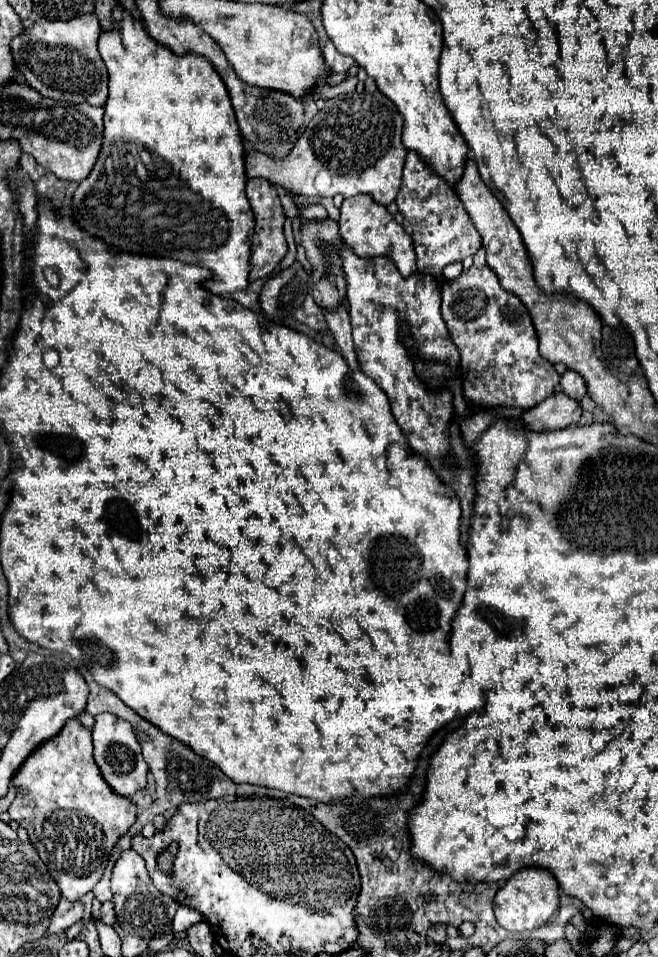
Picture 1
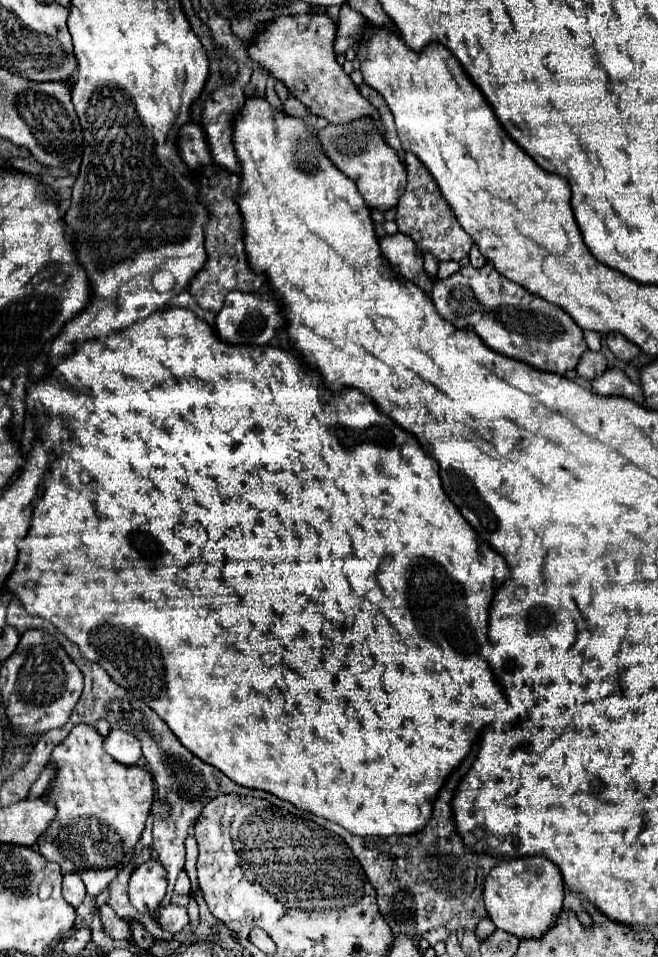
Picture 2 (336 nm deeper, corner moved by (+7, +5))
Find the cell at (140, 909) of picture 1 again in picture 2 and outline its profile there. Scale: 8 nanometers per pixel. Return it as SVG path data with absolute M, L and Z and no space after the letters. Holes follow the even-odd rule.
M155 859L139 865L131 873L129 899L141 913L153 913L161 905L165 889L167 889L167 871Z

